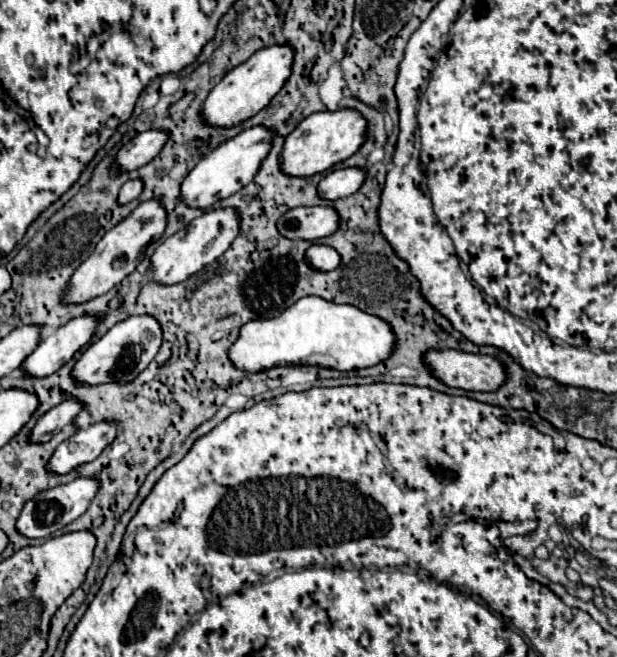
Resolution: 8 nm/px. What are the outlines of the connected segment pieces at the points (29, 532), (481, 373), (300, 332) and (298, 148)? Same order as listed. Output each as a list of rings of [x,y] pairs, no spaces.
[[[78,476],[76,480],[68,482],[68,484],[60,484],[48,490],[42,490],[40,494],[36,494],[30,502],[26,502],[16,528],[20,534],[28,536],[28,538],[46,538],[58,530],[62,530],[66,524],[70,524],[72,520],[76,520],[92,502],[92,498],[96,496],[100,488],[100,480],[90,478],[90,476]]]
[[[440,350],[428,352],[426,362],[430,364],[432,374],[452,388],[492,392],[506,382],[506,366],[492,356]]]
[[[304,296],[272,320],[254,320],[242,326],[238,340],[230,348],[230,360],[236,368],[248,372],[288,364],[316,364],[334,370],[360,370],[384,362],[388,356],[392,356],[392,348],[396,348],[396,336],[392,336],[392,328],[388,328],[388,324],[384,324],[384,320],[378,316],[366,314],[352,304],[334,304],[320,296]]]
[[[338,108],[334,112],[324,110],[302,120],[296,130],[286,138],[282,170],[290,176],[314,176],[326,172],[338,162],[350,158],[368,138],[368,120],[352,108]]]

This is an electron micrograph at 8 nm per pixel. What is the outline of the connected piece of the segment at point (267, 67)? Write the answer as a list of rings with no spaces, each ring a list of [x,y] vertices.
[[[272,44],[272,48],[260,48],[244,64],[232,68],[208,94],[202,116],[210,126],[236,126],[254,114],[258,114],[268,102],[282,90],[288,76],[292,74],[294,48],[290,44]]]

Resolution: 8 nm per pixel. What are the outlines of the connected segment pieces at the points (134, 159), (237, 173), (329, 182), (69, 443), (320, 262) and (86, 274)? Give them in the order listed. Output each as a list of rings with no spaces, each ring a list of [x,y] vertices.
[[[146,130],[136,134],[116,156],[116,168],[122,172],[136,170],[160,154],[160,148],[168,142],[168,132],[164,130]]]
[[[258,124],[258,126],[246,128],[244,132],[238,132],[234,138],[220,144],[212,154],[204,156],[196,164],[196,168],[186,176],[186,180],[182,182],[182,200],[192,208],[206,210],[218,200],[228,198],[238,190],[242,190],[246,184],[252,182],[252,178],[260,170],[264,156],[268,156],[272,148],[272,136],[274,132],[270,128],[264,128]]]
[[[340,168],[328,174],[320,184],[318,184],[318,194],[326,200],[338,200],[354,194],[360,184],[366,180],[366,170],[364,168]]]
[[[114,420],[96,422],[84,430],[78,430],[72,438],[68,438],[56,448],[52,460],[48,462],[48,468],[56,474],[68,474],[80,464],[98,458],[100,452],[108,444],[112,444],[116,434],[118,434],[118,422]]]
[[[312,244],[306,250],[306,260],[316,270],[322,270],[322,272],[330,272],[340,266],[340,254],[332,246],[326,246],[326,244]]]
[[[146,200],[140,202],[138,208],[124,218],[120,224],[116,224],[110,232],[104,234],[104,238],[98,242],[96,250],[88,256],[86,262],[80,264],[80,268],[72,276],[72,288],[66,290],[66,302],[86,302],[90,298],[96,298],[100,294],[106,294],[116,284],[120,284],[134,268],[140,264],[144,248],[150,242],[156,242],[166,230],[166,210],[162,206],[162,200]]]

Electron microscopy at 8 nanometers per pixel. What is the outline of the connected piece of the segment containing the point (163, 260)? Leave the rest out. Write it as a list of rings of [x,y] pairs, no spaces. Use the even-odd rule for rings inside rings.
[[[218,208],[204,212],[200,218],[192,220],[184,230],[176,232],[156,248],[152,256],[154,278],[162,284],[178,284],[186,280],[188,276],[200,272],[204,266],[220,258],[230,248],[230,244],[238,234],[240,234],[240,214],[236,212],[236,208]]]

